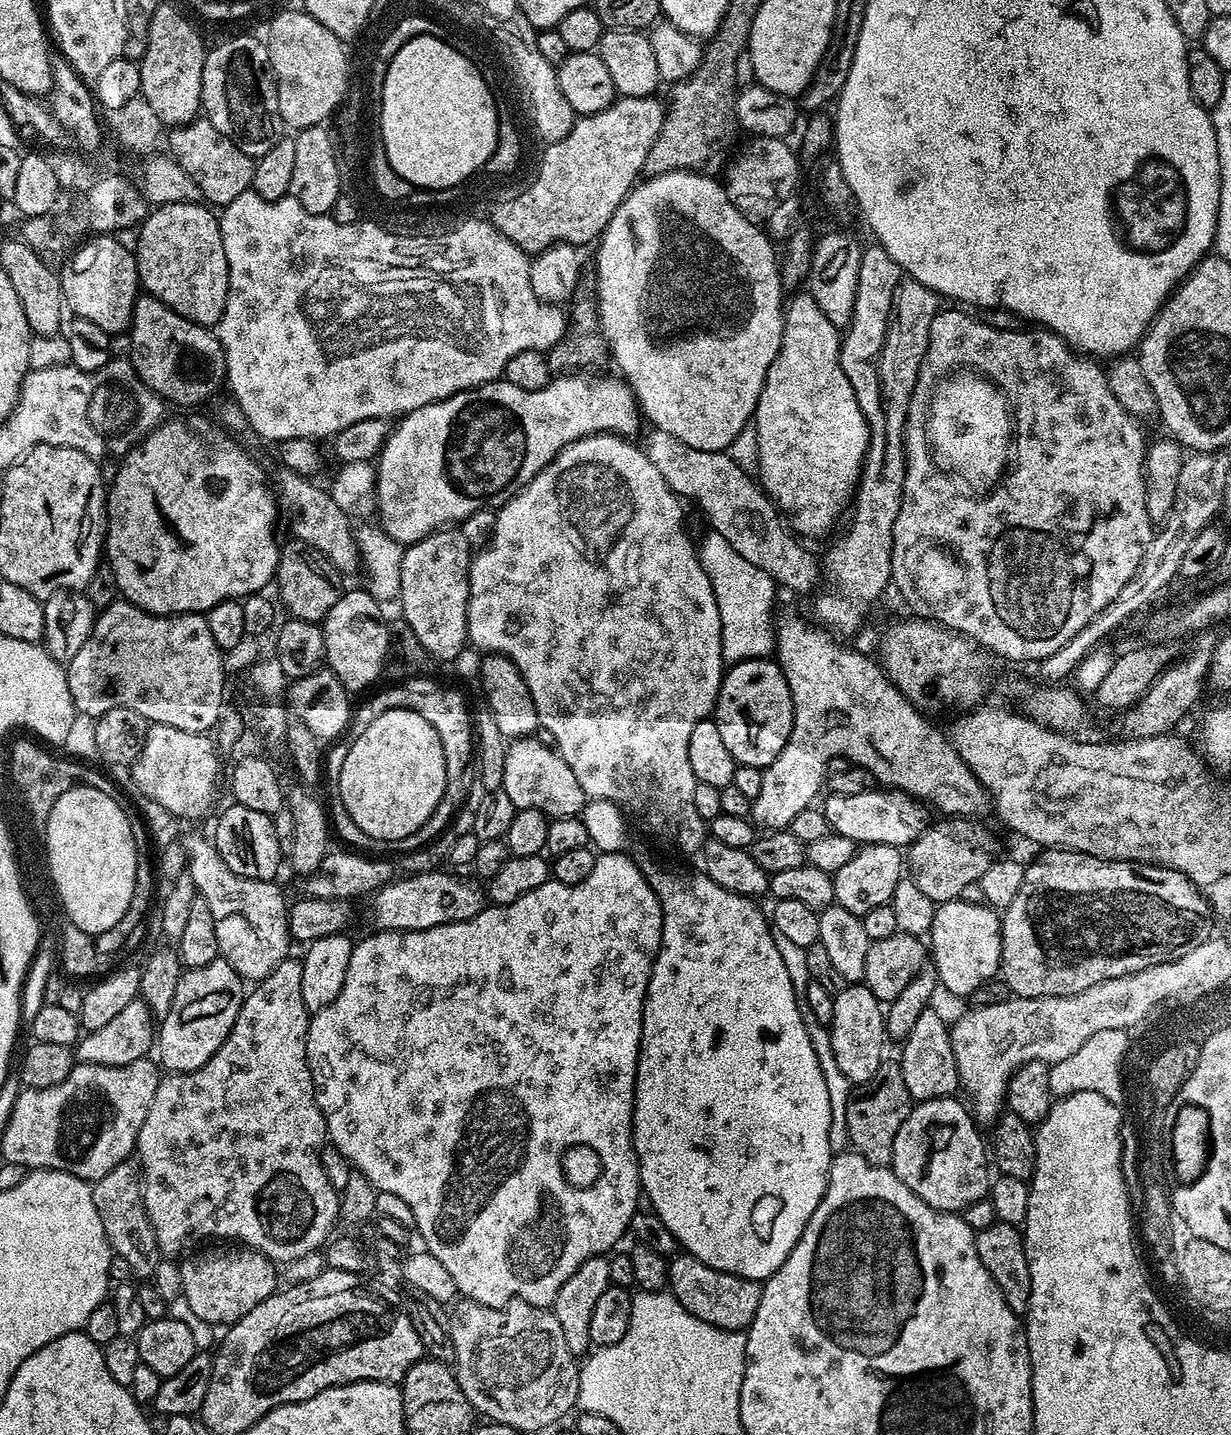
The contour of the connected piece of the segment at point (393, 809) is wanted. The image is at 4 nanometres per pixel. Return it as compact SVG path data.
M395 708L378 714L355 735L350 750L339 761L338 796L350 818L372 839L393 842L414 834L434 814L446 790L446 754L442 754L438 730L422 714Z

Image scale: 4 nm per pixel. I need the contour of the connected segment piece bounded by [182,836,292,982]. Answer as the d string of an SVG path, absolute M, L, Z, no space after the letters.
M204 836L183 837L183 850L188 855L187 870L193 876L198 895L206 898L210 914L214 914L214 931L218 933L221 959L248 982L268 977L281 961L289 957L292 939L288 933L289 901L279 883L255 880L234 874L218 854L215 843Z

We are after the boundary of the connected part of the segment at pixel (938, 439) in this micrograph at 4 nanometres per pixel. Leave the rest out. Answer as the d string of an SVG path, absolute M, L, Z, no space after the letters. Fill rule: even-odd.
M971 370L953 371L935 388L932 405L926 408L926 439L933 461L945 473L957 472L972 488L991 489L1001 479L1014 448L1014 421L1007 398L987 376Z

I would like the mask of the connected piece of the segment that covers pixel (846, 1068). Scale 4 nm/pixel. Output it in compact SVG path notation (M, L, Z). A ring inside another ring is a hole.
M862 982L849 983L838 995L832 997L834 1018L830 1025L835 1061L852 1086L870 1082L878 1066L884 1063L886 1033L884 1030L885 1009L882 1001L874 998L872 991Z

